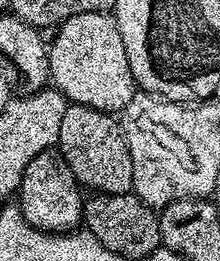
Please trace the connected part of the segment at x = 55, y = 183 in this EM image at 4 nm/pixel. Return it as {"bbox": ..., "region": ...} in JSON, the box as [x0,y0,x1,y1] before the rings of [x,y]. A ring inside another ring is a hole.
{"bbox":[17,150,84,232],"region":[[[48,150],[37,154],[37,158],[25,166],[23,181],[19,183],[17,193],[17,207],[29,226],[42,232],[78,229],[83,218],[84,199],[73,170],[69,170],[69,162],[65,162],[59,151]]]}

